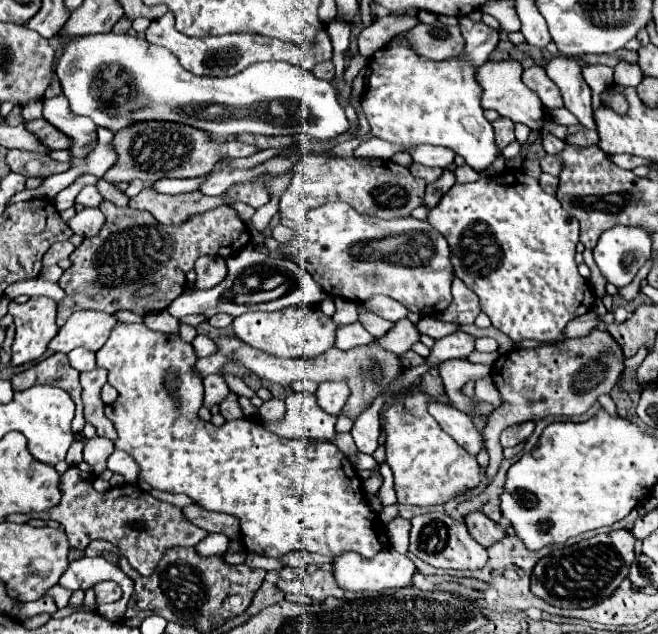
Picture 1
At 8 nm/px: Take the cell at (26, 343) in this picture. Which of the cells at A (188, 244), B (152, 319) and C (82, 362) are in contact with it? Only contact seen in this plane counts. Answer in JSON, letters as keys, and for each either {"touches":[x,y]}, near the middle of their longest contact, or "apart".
{"A":{"touches":[56,316]},"B":"apart","C":"apart"}

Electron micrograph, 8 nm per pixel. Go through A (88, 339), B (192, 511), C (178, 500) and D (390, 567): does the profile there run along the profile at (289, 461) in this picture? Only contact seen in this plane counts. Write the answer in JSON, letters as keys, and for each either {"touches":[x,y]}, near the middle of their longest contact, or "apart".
{"A":{"touches":[106,339]},"B":{"touches":[224,512]},"C":{"touches":[175,492]},"D":{"touches":[361,553]}}

